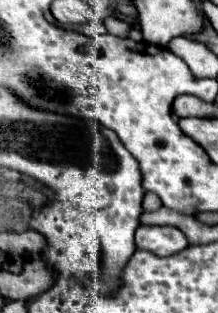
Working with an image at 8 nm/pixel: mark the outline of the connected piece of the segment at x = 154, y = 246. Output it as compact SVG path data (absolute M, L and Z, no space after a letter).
M140 226L136 230L136 248L148 250L160 258L172 256L186 246L188 240L176 226Z

